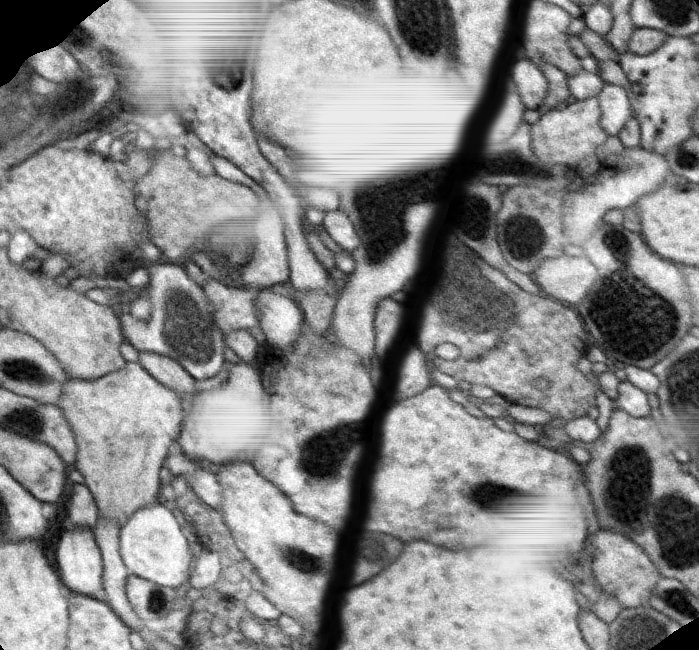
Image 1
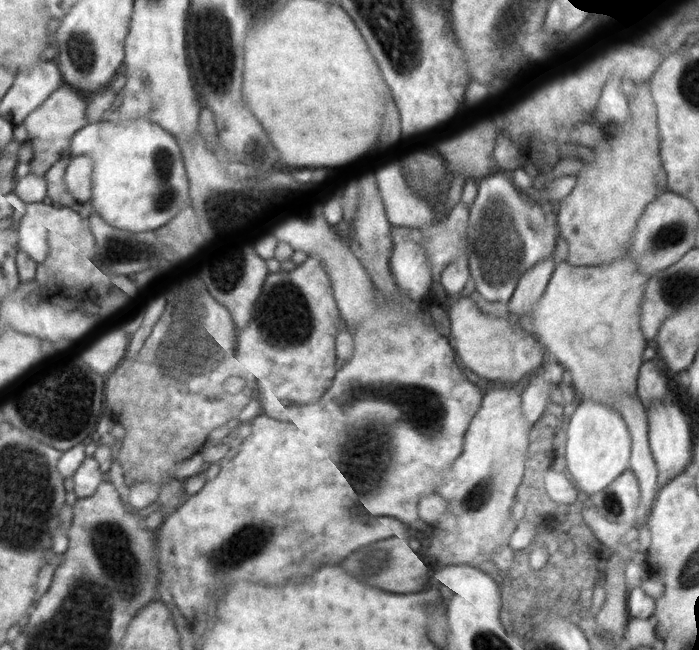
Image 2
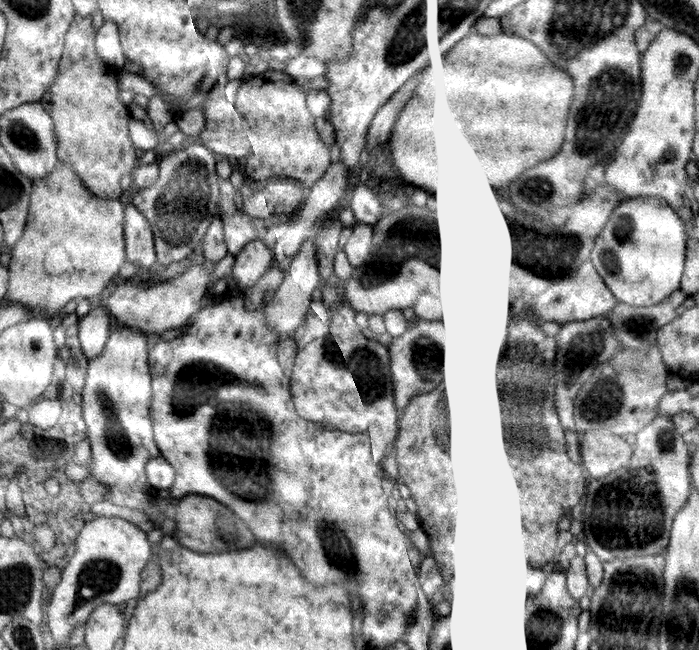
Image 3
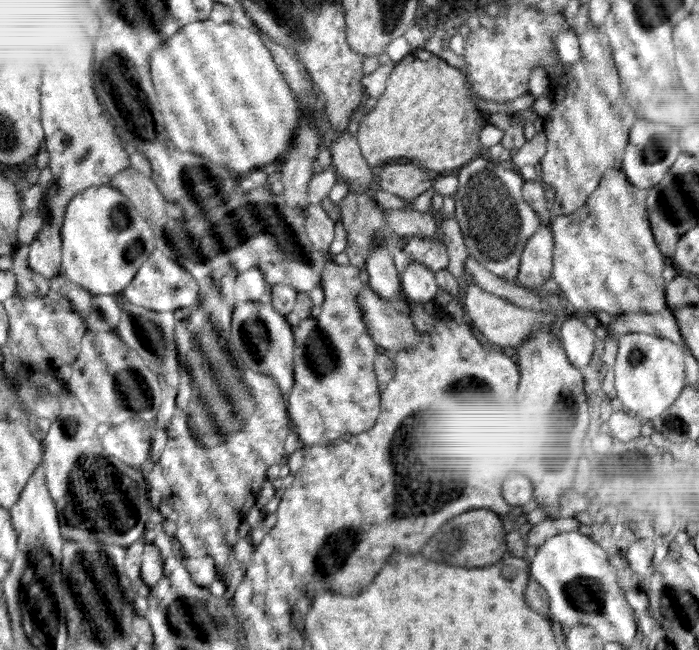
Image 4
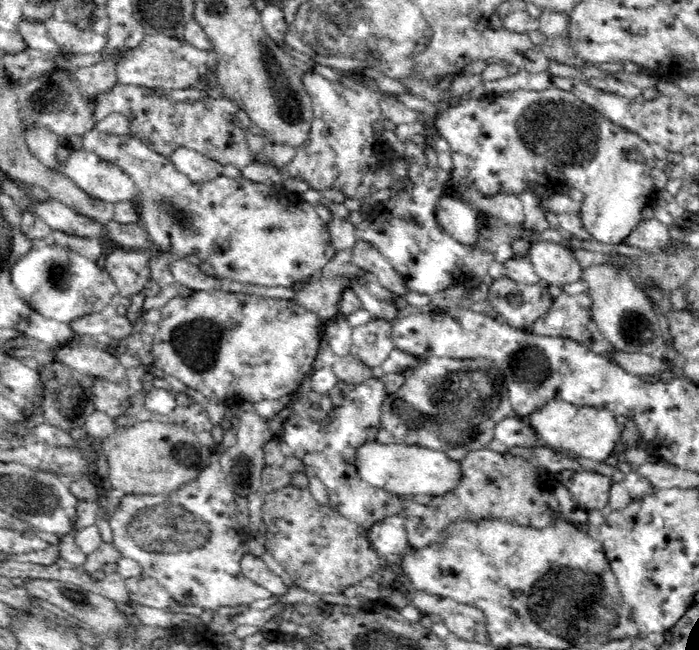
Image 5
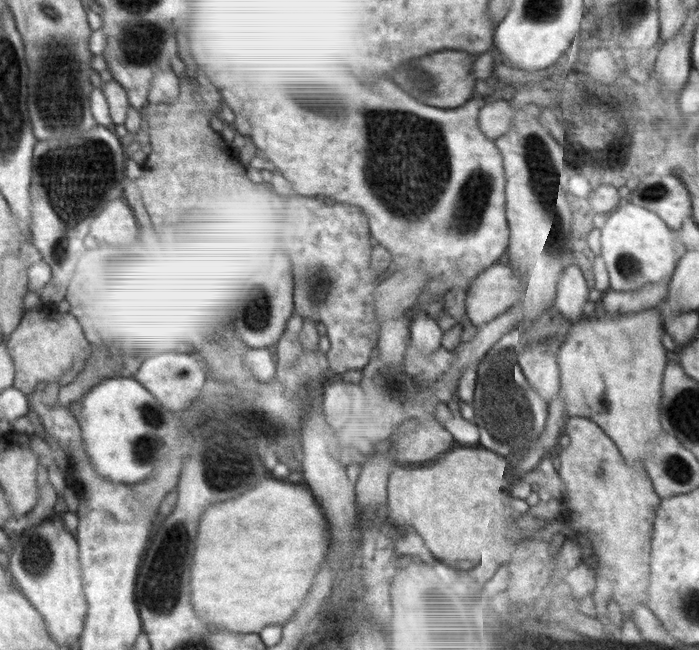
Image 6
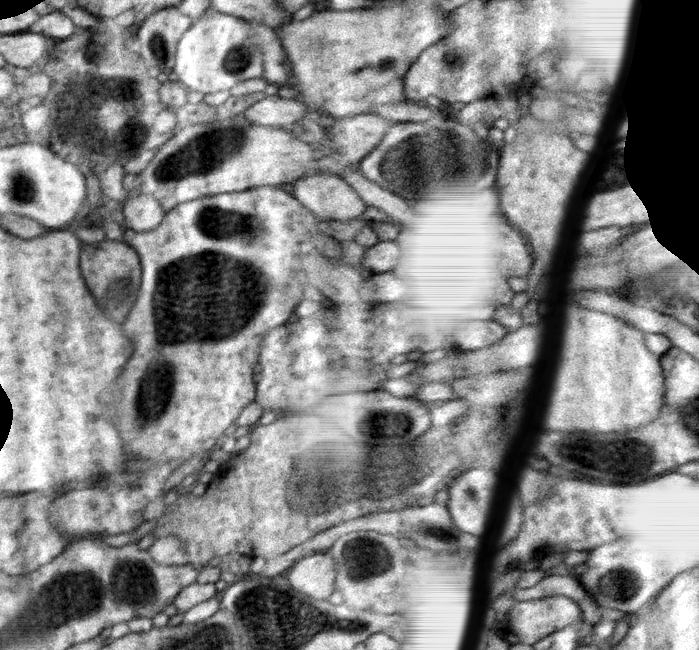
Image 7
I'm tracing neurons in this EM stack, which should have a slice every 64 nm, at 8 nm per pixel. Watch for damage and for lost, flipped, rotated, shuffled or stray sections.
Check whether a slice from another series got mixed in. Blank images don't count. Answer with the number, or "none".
5

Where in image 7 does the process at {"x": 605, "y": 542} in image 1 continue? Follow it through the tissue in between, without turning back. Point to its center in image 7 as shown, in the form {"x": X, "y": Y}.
{"x": 20, "y": 539}

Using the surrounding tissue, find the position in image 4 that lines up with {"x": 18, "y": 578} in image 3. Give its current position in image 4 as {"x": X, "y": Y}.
{"x": 666, "y": 594}

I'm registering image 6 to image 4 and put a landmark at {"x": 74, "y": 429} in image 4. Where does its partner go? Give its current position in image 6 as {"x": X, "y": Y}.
{"x": 63, "y": 249}

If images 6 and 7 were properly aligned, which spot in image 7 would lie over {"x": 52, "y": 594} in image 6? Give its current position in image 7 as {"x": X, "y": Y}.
{"x": 653, "y": 565}

